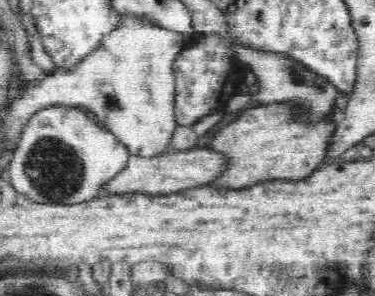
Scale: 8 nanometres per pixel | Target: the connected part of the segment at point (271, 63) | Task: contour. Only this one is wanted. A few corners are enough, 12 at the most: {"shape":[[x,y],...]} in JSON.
{"shape":[[237,49],[260,92],[236,94],[226,113],[251,101],[307,103],[312,118],[335,104],[329,80],[277,54]]}

